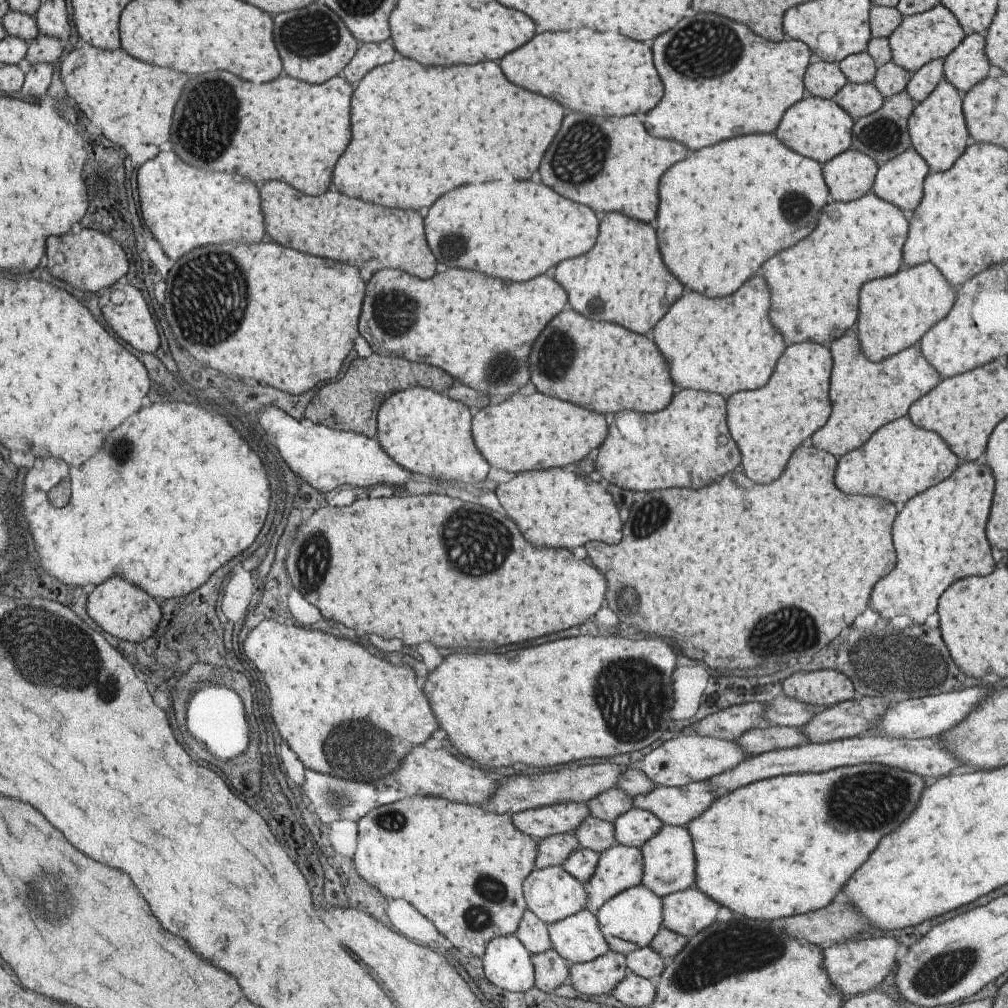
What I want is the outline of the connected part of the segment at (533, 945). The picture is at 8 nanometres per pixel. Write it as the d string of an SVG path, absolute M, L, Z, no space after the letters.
M527 909L522 916L515 935L532 954L538 954L552 949L547 924L542 922L542 920L529 909Z

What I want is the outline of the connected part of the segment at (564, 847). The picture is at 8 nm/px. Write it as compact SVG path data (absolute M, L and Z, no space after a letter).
M575 832L554 834L554 836L548 836L546 839L537 841L537 860L534 860L536 869L562 867L565 860L575 851L578 851L581 846Z

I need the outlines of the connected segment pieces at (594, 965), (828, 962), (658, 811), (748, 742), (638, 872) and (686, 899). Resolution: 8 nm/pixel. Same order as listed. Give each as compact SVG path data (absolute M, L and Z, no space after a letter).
M612 949L604 956L590 962L569 966L568 983L580 994L600 996L616 988L616 984L626 976L625 956Z
M888 936L867 938L857 942L843 940L841 943L823 949L822 966L824 966L830 982L842 992L845 999L849 999L851 996L858 996L878 988L882 980L898 964L902 950L903 947Z
M706 781L681 787L655 785L650 792L632 797L632 806L653 812L663 825L686 827L706 812L718 796L720 793L715 793Z
M765 725L744 732L734 740L746 754L761 755L810 743L800 728Z
M614 843L601 852L593 878L585 882L589 896L586 909L596 914L608 900L642 882L642 852L639 848Z
M695 886L662 898L664 926L689 941L716 922L721 905Z

